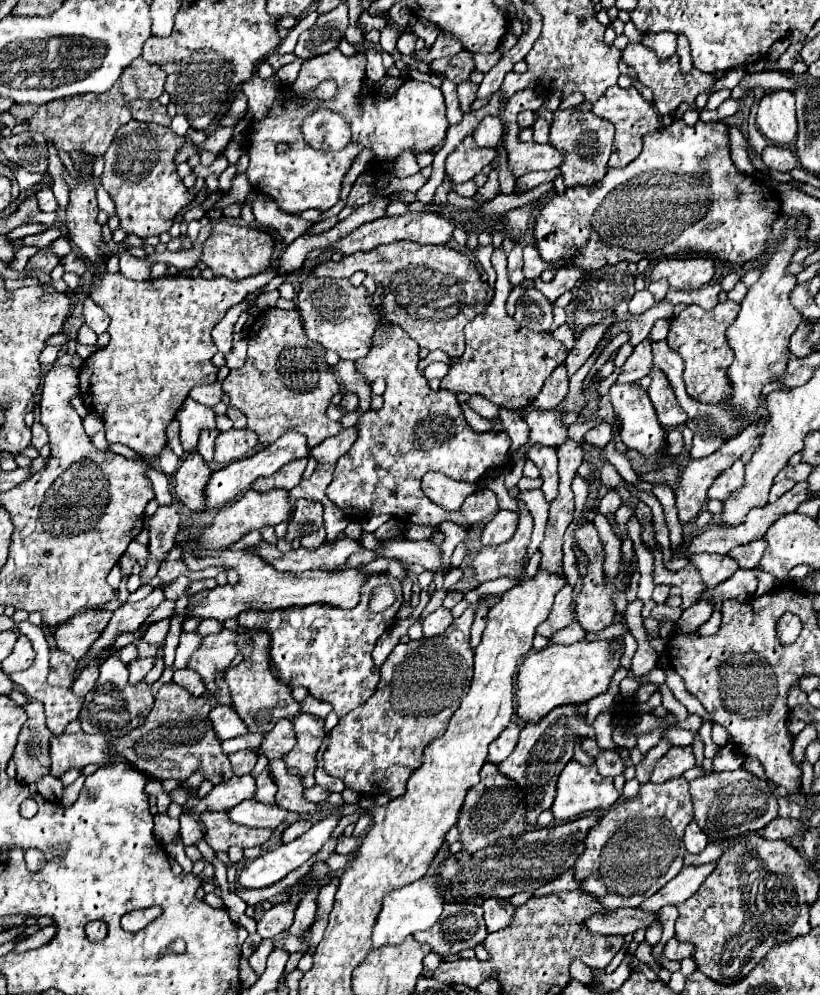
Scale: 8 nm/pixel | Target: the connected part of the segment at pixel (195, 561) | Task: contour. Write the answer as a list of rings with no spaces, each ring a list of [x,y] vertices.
[[[239,550],[239,552],[217,552],[207,557],[195,557],[189,552],[184,552],[183,560],[190,571],[203,570],[207,567],[229,566],[239,572],[239,584],[237,586],[217,586],[207,594],[207,598],[201,604],[189,606],[187,616],[201,616],[201,618],[215,618],[219,622],[227,618],[237,618],[239,612],[257,608],[257,610],[277,610],[277,608],[289,608],[289,606],[305,606],[305,604],[331,604],[339,608],[353,608],[359,604],[361,588],[369,580],[369,572],[363,570],[363,566],[357,568],[345,568],[345,570],[307,570],[307,572],[279,572],[271,568],[265,560],[259,556]]]

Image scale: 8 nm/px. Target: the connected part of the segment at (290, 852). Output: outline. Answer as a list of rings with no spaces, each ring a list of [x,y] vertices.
[[[329,814],[325,818],[321,818],[319,822],[315,822],[311,826],[309,832],[305,832],[301,838],[289,842],[289,844],[281,844],[277,850],[273,852],[267,852],[265,856],[259,856],[255,860],[251,860],[241,872],[239,872],[239,884],[241,888],[267,888],[267,886],[273,886],[277,880],[285,878],[291,870],[299,868],[303,862],[307,862],[313,854],[317,854],[321,850],[321,846],[333,836],[333,830],[339,822],[339,816],[337,814]]]

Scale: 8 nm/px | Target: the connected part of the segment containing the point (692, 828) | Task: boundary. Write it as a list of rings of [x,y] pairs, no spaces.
[[[695,820],[685,828],[683,840],[685,840],[687,852],[691,852],[691,854],[699,854],[709,844],[709,838],[705,836],[705,832],[701,832],[701,828],[695,824]]]

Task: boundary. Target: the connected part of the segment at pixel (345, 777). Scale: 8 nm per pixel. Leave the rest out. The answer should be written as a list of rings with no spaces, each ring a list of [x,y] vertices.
[[[481,600],[471,604],[461,618],[455,618],[447,626],[447,632],[443,632],[443,636],[411,640],[407,644],[397,644],[393,648],[393,652],[381,666],[381,680],[371,698],[359,708],[351,710],[331,730],[331,740],[323,754],[327,774],[343,780],[347,788],[363,796],[389,794],[397,798],[405,794],[405,784],[409,776],[415,768],[423,764],[423,748],[445,732],[451,714],[459,708],[463,696],[469,692],[469,684],[473,678],[473,650],[469,646],[469,628],[473,624],[475,610],[479,608],[479,604]]]

